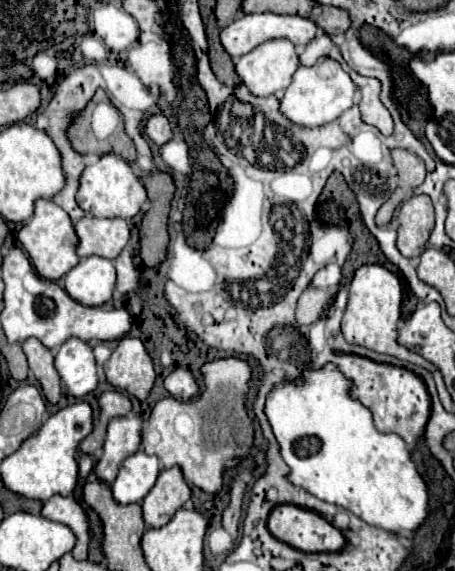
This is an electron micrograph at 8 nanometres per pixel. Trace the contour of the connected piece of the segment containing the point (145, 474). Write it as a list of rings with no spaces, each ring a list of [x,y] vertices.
[[[136,451],[118,469],[118,477],[112,483],[114,501],[120,505],[140,503],[156,483],[158,473],[158,457],[146,455],[144,451]]]

